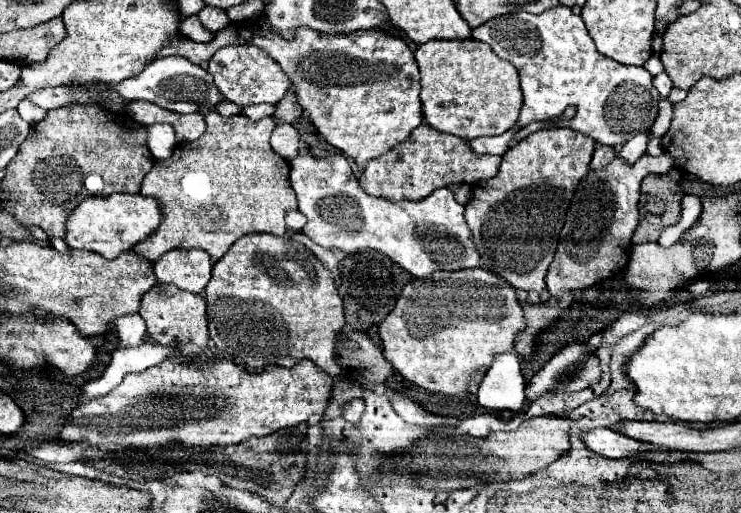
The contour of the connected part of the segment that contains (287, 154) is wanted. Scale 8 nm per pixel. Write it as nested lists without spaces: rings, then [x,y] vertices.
[[[277,123],[273,135],[271,135],[271,147],[275,153],[279,153],[283,159],[293,159],[299,153],[299,133],[293,125]]]

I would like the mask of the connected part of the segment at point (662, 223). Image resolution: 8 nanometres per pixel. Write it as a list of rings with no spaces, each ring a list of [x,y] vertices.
[[[674,167],[665,175],[647,175],[641,183],[639,227],[633,235],[633,245],[653,243],[665,227],[679,221],[681,199],[685,197],[680,184],[683,172]]]

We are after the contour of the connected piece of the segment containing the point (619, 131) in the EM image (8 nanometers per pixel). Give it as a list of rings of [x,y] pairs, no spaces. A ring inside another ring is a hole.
[[[569,7],[547,9],[541,15],[525,11],[501,15],[473,29],[473,39],[487,43],[501,59],[507,59],[519,71],[523,89],[521,127],[531,121],[559,117],[569,105],[577,107],[573,119],[555,121],[552,127],[569,127],[599,141],[591,159],[591,169],[603,169],[613,161],[613,147],[627,143],[637,133],[651,131],[657,117],[659,93],[667,97],[673,89],[673,81],[665,73],[653,77],[651,83],[651,73],[647,69],[621,65],[601,55],[581,15],[575,15]]]

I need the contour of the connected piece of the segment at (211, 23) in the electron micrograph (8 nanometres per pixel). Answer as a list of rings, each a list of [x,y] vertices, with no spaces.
[[[203,7],[203,9],[199,11],[197,19],[199,19],[199,23],[201,23],[207,31],[211,31],[211,33],[217,33],[217,31],[225,29],[227,23],[229,23],[227,13],[225,13],[223,9],[219,9],[219,7]]]

